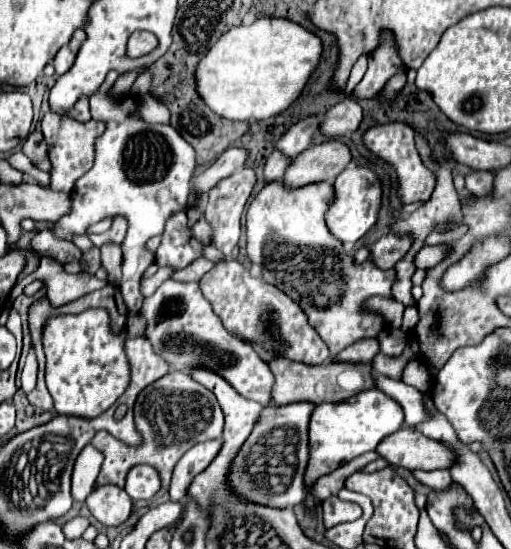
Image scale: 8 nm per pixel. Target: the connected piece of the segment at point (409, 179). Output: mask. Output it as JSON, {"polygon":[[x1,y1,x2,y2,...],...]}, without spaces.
{"polygon":[[386,123,386,125,374,126,368,129,362,141,364,147,368,151,372,151,376,157,380,157,382,161,386,161,388,165,392,165,396,169,396,177,398,177,398,199,402,205,410,205,416,201,428,201,434,187,436,187,436,177,432,171,428,171,416,151,414,145,414,129,406,123]]}

